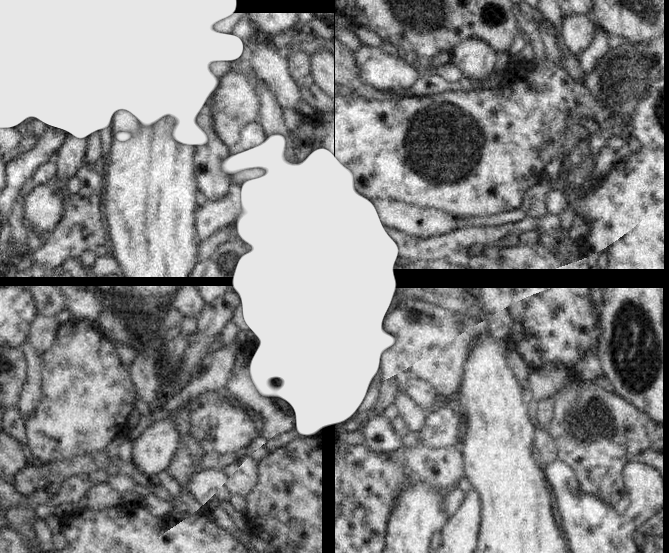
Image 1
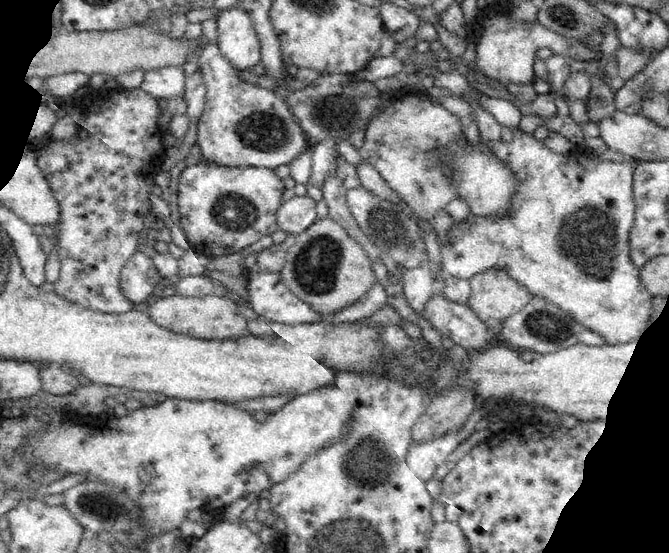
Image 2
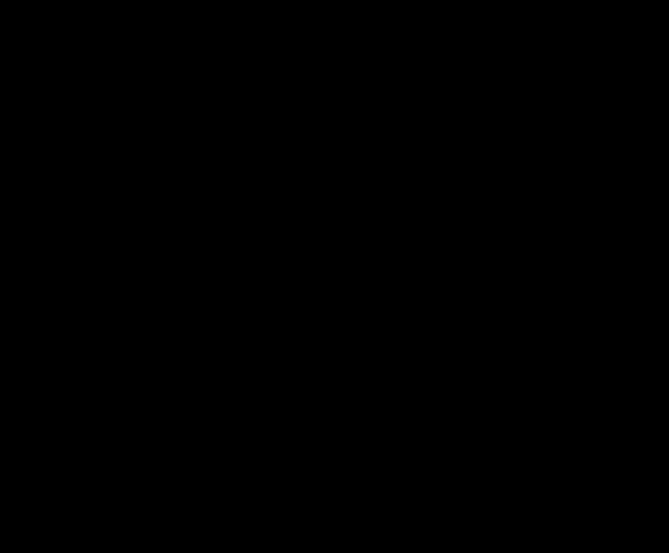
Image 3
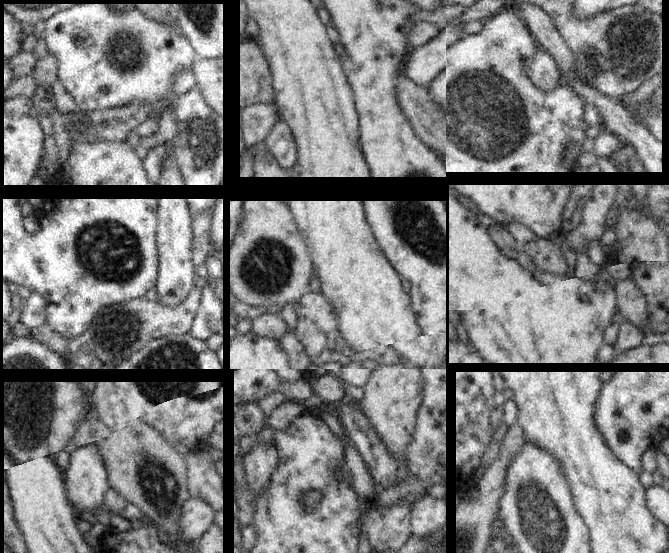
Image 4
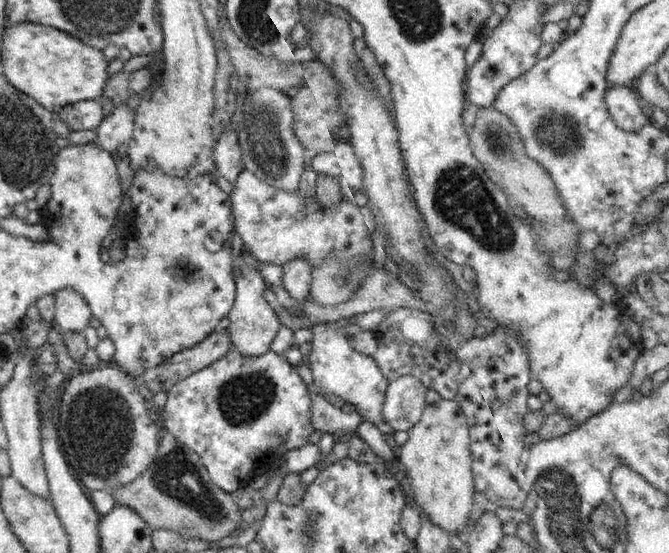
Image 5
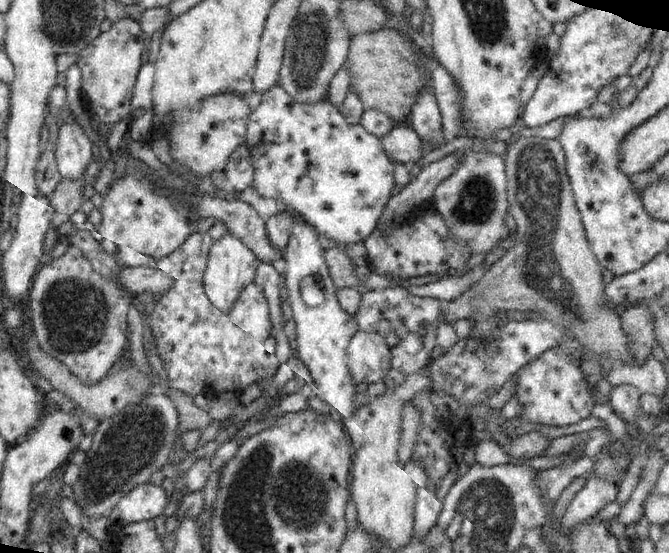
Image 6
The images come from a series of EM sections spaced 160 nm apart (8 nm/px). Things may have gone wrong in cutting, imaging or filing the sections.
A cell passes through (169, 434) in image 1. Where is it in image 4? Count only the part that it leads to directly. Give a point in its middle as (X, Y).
(86, 481)

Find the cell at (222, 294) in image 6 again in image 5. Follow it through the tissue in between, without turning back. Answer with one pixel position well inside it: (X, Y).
(254, 324)

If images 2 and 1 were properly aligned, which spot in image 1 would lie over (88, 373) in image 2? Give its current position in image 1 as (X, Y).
(530, 431)

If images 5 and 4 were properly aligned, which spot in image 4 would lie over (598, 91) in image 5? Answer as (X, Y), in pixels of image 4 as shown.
(528, 72)

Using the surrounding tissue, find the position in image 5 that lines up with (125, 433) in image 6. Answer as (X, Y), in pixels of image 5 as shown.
(179, 529)

